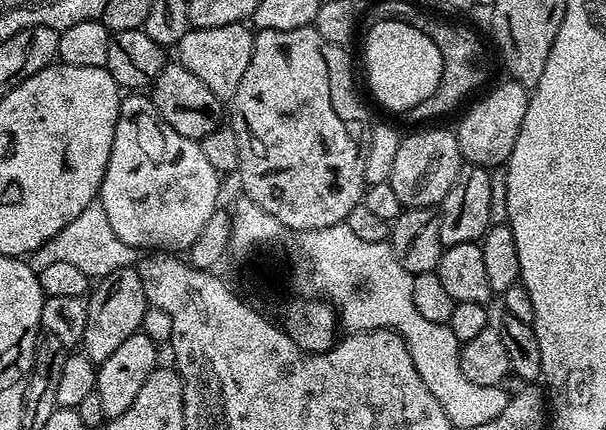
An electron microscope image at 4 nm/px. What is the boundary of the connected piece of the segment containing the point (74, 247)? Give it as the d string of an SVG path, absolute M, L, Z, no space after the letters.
M100 202L89 204L81 214L68 222L63 230L59 230L54 237L43 242L38 249L27 256L27 263L33 272L41 272L54 262L68 262L83 270L83 274L87 274L90 278L110 276L117 270L130 267L134 260L135 249L115 234L114 227L107 218L107 210L103 210Z

